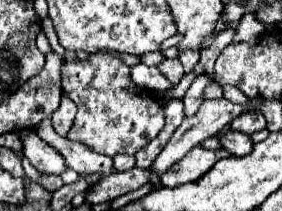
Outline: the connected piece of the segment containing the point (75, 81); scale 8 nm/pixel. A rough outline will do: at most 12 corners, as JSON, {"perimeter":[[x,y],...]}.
{"perimeter":[[115,55],[63,63],[67,137],[113,157],[163,129],[163,107]]}

